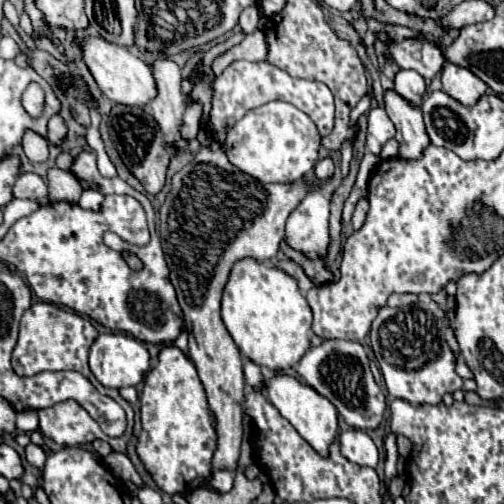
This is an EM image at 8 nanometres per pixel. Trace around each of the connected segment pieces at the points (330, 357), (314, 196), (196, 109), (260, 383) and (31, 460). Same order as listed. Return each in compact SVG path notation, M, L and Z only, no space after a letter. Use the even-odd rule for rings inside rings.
M324 340L320 346L306 352L296 368L298 376L314 388L318 394L328 398L344 422L356 430L374 430L384 420L386 398L380 386L374 382L370 372L370 362L366 358L364 346L350 340Z
M312 190L286 220L286 244L310 260L326 258L332 242L328 214L330 200L320 190Z
M192 104L184 116L182 116L182 124L180 124L180 136L184 140L194 140L198 130L200 130L200 112L202 112L202 106L200 104Z
M246 360L244 362L244 378L246 378L246 384L254 390L264 390L264 374L260 370L260 366L256 366L254 362Z
M28 444L28 446L26 446L26 460L28 460L28 464L34 466L36 470L42 470L42 468L44 468L44 460L46 460L44 450L38 448L38 446L34 446L34 444Z

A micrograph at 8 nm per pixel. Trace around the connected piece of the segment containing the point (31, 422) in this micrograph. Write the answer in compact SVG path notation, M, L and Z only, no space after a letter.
M22 410L18 416L16 416L16 428L18 432L34 432L38 428L38 412L36 410Z

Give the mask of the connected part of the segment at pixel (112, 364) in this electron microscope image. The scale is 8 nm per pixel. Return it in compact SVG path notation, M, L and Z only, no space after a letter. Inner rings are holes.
M100 334L90 348L90 370L96 380L106 388L124 388L124 386L138 386L144 380L144 374L150 368L150 354L144 344L126 334Z

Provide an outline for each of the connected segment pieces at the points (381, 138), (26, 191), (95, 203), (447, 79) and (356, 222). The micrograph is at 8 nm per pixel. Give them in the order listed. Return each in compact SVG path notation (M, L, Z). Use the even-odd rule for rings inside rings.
M382 106L368 112L368 132L366 132L366 148L374 156L380 154L382 146L396 136L396 128L392 120L388 118L386 110Z
M22 172L14 182L14 198L36 200L40 206L48 204L48 188L44 180L34 172Z
M84 190L82 198L78 200L78 206L82 206L84 210L98 212L100 206L102 206L102 200L104 200L104 196L98 190Z
M444 64L442 86L448 96L462 102L464 106L474 106L474 102L478 102L478 98L488 90L488 86L478 76L454 64Z
M360 198L351 219L354 230L358 230L358 228L364 224L366 212L368 212L368 200L366 200L366 198Z

